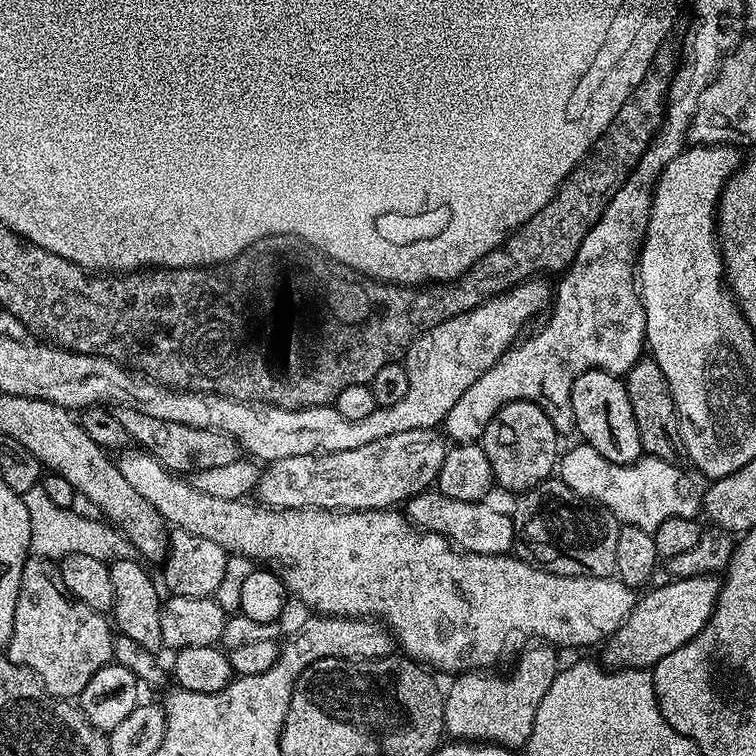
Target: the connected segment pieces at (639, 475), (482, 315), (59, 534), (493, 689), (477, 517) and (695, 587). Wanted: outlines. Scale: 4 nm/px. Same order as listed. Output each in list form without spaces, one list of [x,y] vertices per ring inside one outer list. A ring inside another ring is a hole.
[[[583,442],[577,443],[577,448],[572,448],[568,453],[561,455],[558,460],[558,478],[564,483],[565,488],[569,488],[574,494],[578,494],[583,500],[589,501],[601,508],[605,508],[612,516],[616,517],[620,521],[621,525],[629,524],[630,526],[645,528],[647,530],[654,530],[658,526],[662,526],[662,522],[666,522],[666,518],[686,518],[687,516],[696,518],[701,515],[702,507],[704,504],[704,493],[706,491],[706,477],[700,472],[697,472],[695,468],[691,466],[685,466],[685,468],[679,468],[679,463],[663,460],[657,456],[649,456],[647,454],[641,455],[640,459],[635,464],[615,464],[610,462],[606,458],[602,458],[602,454],[598,454],[598,450],[594,450],[589,444]]]
[[[533,278],[492,296],[477,308],[438,322],[409,346],[408,355],[402,361],[409,376],[405,397],[392,406],[376,407],[372,414],[357,421],[344,418],[335,406],[290,410],[231,400],[229,396],[215,396],[212,392],[166,388],[121,367],[116,371],[116,388],[128,392],[132,403],[140,400],[147,416],[182,422],[182,426],[213,428],[225,437],[233,436],[248,451],[245,453],[249,457],[260,462],[293,457],[294,454],[353,450],[390,434],[402,434],[402,430],[443,425],[450,406],[454,406],[454,402],[458,402],[458,398],[462,398],[462,394],[466,394],[466,390],[470,390],[490,366],[504,357],[504,353],[517,343],[519,332],[527,326],[528,320],[534,319],[540,311],[543,313],[549,304],[550,284],[544,278]]]
[[[37,486],[23,494],[24,505],[30,514],[30,530],[32,531],[31,551],[37,557],[59,562],[70,554],[90,554],[90,558],[98,558],[105,562],[113,560],[130,560],[137,555],[136,547],[103,519],[91,520],[88,516],[79,516],[71,507],[56,505],[44,493],[43,487]]]
[[[543,642],[528,647],[517,658],[509,676],[487,676],[484,670],[468,670],[447,686],[444,731],[453,741],[487,742],[509,750],[527,745],[530,730],[534,730],[534,714],[538,714],[538,705],[546,698],[546,690],[550,690],[550,682],[554,682],[558,671],[555,647]]]
[[[425,490],[417,493],[406,504],[406,515],[417,529],[425,533],[443,536],[449,544],[462,552],[503,556],[513,551],[512,544],[517,543],[516,531],[512,528],[511,515],[490,508],[486,502],[459,501],[448,497],[439,490]]]
[[[715,575],[681,576],[673,578],[668,586],[651,589],[641,595],[631,614],[614,635],[603,645],[603,663],[609,669],[622,668],[651,669],[666,654],[674,654],[678,646],[690,642],[690,638],[703,630],[708,617],[716,609],[718,580]]]

